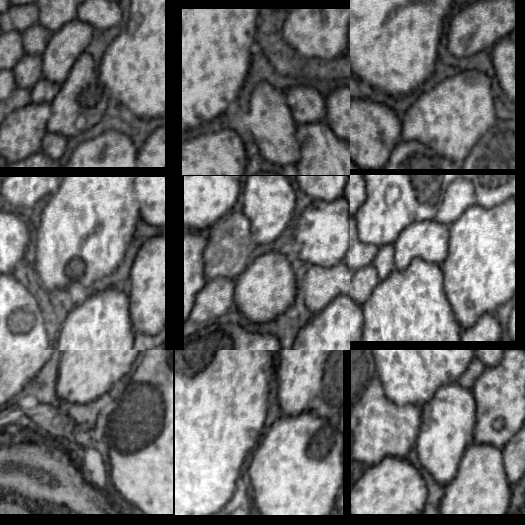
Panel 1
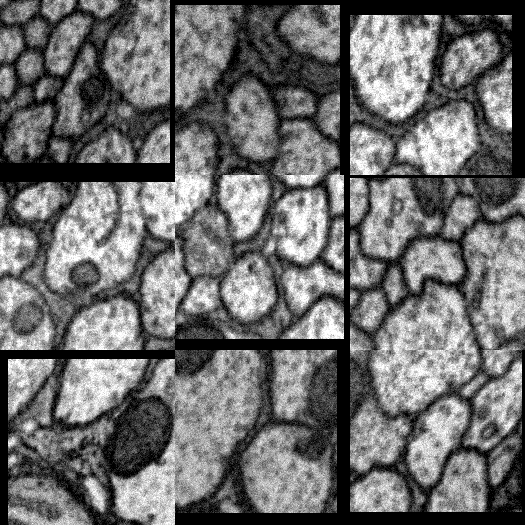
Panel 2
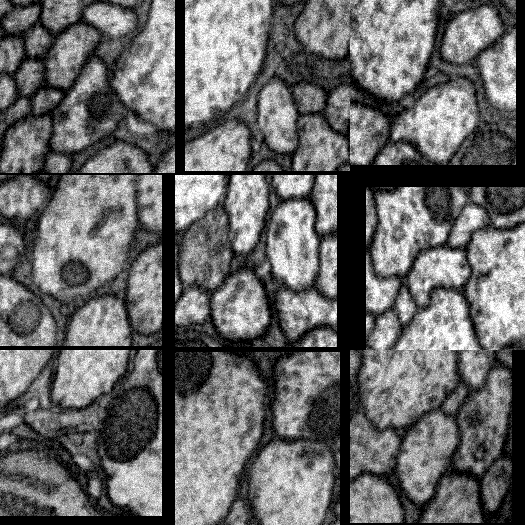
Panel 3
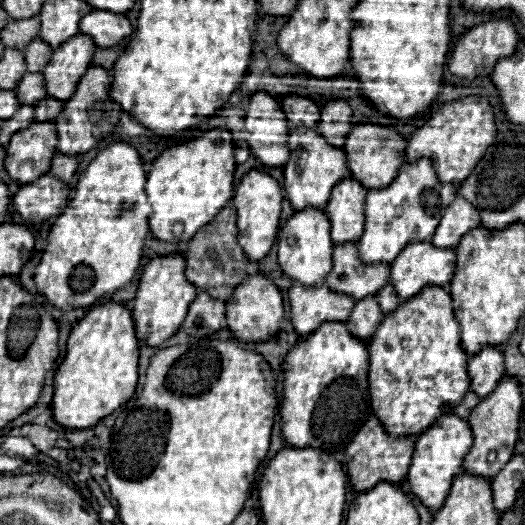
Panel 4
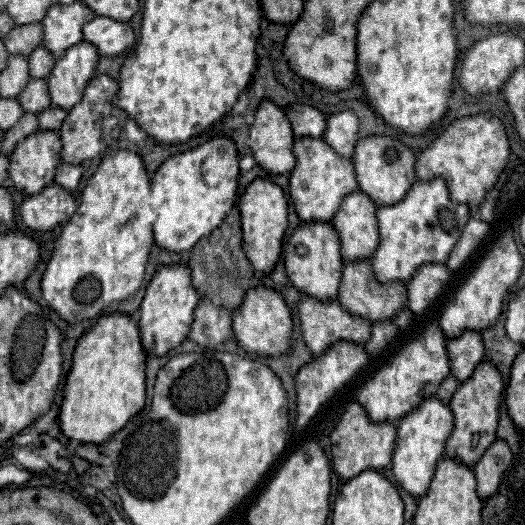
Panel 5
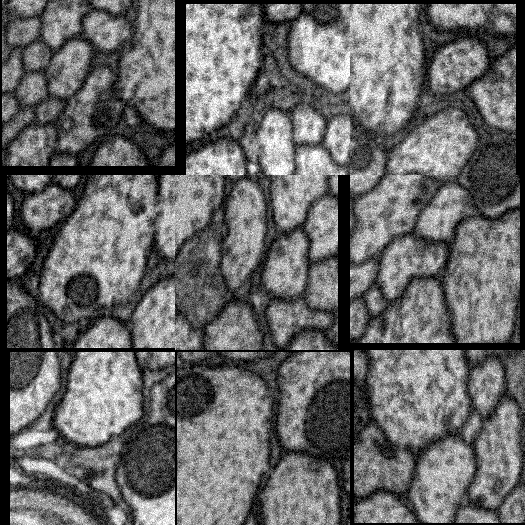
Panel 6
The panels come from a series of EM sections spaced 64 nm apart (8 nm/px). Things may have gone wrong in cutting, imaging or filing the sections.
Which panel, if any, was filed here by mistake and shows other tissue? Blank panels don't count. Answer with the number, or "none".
none

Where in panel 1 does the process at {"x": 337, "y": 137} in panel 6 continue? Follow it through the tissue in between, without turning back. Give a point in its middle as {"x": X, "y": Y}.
{"x": 345, "y": 119}

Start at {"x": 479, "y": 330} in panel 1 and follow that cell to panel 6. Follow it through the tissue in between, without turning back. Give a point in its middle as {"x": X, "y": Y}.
{"x": 486, "y": 386}

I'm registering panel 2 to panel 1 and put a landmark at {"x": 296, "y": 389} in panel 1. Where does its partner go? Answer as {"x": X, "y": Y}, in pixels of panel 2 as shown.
{"x": 288, "y": 395}

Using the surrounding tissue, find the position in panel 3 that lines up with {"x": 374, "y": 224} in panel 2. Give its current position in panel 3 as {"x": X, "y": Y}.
{"x": 384, "y": 237}

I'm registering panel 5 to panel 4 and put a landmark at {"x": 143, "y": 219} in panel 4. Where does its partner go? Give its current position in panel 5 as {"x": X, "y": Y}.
{"x": 148, "y": 224}

